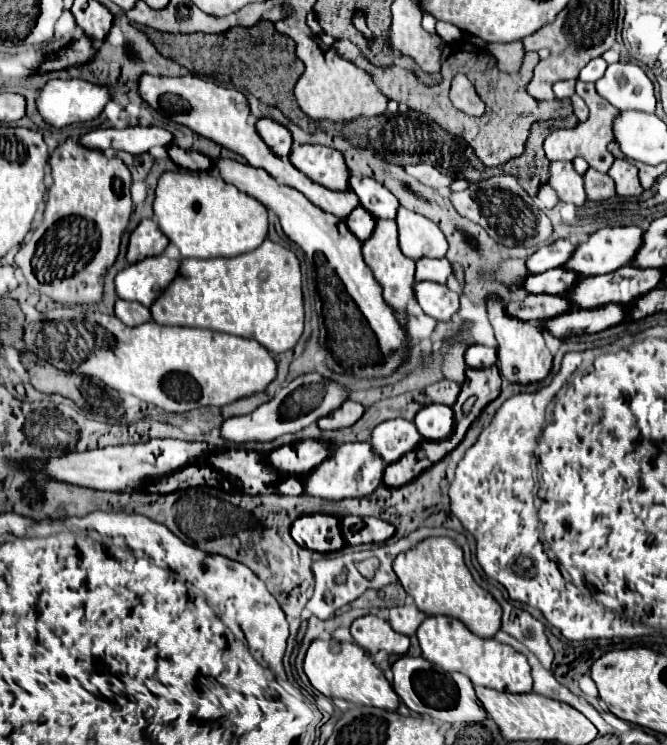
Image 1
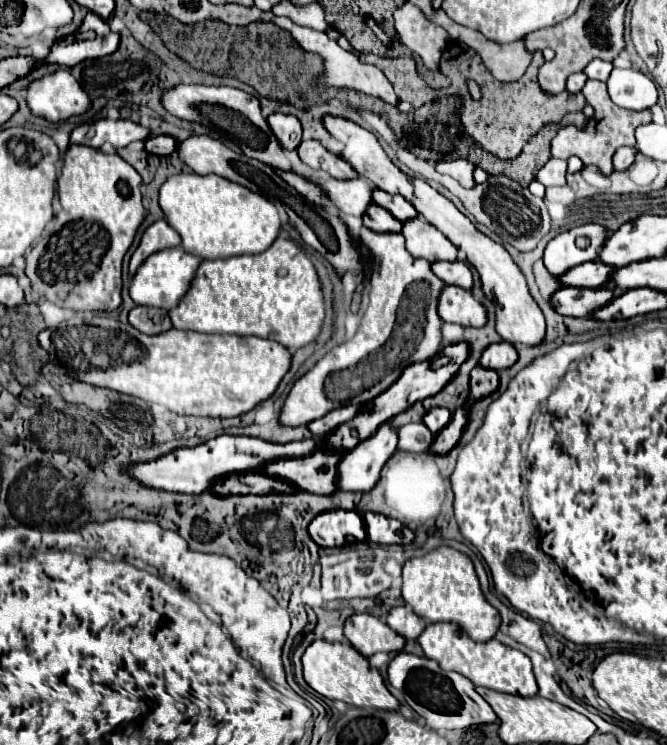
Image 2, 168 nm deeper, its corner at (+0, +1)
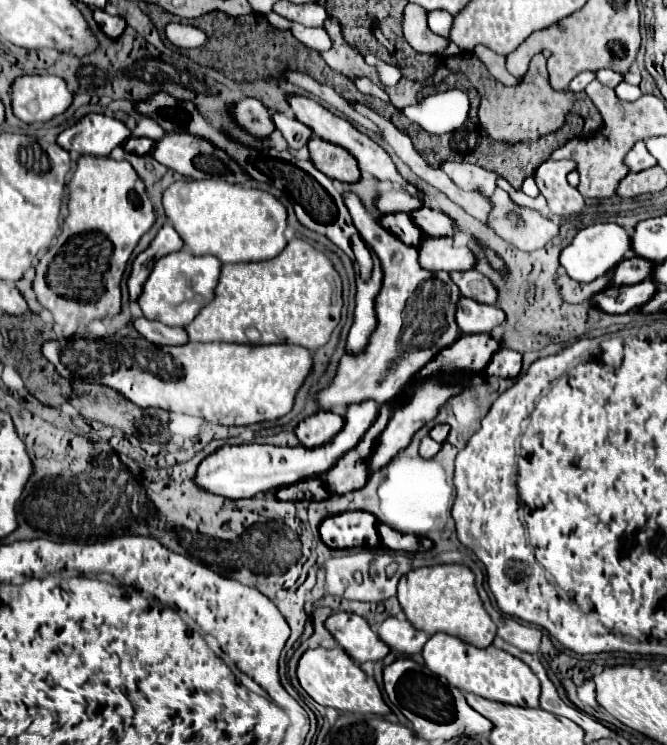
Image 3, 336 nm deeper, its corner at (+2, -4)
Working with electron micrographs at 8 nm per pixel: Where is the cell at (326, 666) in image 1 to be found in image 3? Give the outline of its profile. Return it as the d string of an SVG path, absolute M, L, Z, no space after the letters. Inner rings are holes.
M342 647L308 649L298 661L298 681L304 687L304 691L324 707L334 707L342 713L390 713L390 707L384 703L374 677L366 675Z

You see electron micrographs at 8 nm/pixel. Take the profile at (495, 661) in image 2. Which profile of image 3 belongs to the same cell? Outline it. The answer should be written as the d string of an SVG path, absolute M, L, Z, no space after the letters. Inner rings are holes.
M434 633L426 641L422 649L422 657L426 667L434 671L434 675L444 677L448 683L456 685L464 693L476 693L484 699L502 701L520 707L538 707L538 697L540 697L538 677L530 671L526 663L522 663L520 659L512 657L502 649L496 649L492 645L486 649L476 649L448 633Z

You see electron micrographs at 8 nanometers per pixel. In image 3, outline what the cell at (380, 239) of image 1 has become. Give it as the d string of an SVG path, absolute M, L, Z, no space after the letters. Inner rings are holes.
M356 195L346 197L346 207L352 215L354 227L358 229L362 241L378 255L384 281L382 289L376 297L376 317L378 325L372 331L368 345L360 353L344 353L338 361L336 375L328 387L324 387L316 397L316 405L322 411L332 411L332 407L350 407L362 401L376 401L382 407L386 401L396 397L404 385L418 373L426 363L430 363L438 351L450 347L460 331L454 323L456 303L460 299L458 287L452 283L448 273L432 273L418 265L418 251L414 247L406 247L398 237L390 235L390 231L382 229L374 217L362 207ZM412 297L416 299L412 301ZM406 315L426 315L426 317L406 317ZM402 333L410 333L408 339L418 341L400 341Z

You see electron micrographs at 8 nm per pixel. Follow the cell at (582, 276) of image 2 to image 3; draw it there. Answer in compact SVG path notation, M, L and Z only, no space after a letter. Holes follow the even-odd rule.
M622 259L610 275L612 285L634 285L642 283L650 275L650 261L648 259Z

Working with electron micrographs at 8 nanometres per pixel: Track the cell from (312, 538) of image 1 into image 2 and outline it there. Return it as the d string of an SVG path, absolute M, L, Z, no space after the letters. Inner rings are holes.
M330 510L318 514L308 526L308 532L312 540L324 548L348 546L366 540L364 518L352 510Z

